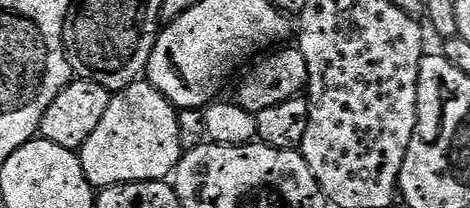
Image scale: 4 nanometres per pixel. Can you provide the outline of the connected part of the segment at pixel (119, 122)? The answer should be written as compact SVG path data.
M138 82L131 87L116 93L107 106L107 114L95 126L91 138L79 149L83 174L87 174L87 182L100 190L116 184L134 184L144 180L165 180L172 177L177 164L181 161L183 149L179 142L178 109L174 108L166 96L155 90L148 82Z

